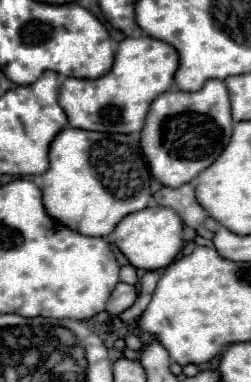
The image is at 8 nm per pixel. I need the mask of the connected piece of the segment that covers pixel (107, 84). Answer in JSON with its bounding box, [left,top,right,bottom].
[58,35,178,133]

